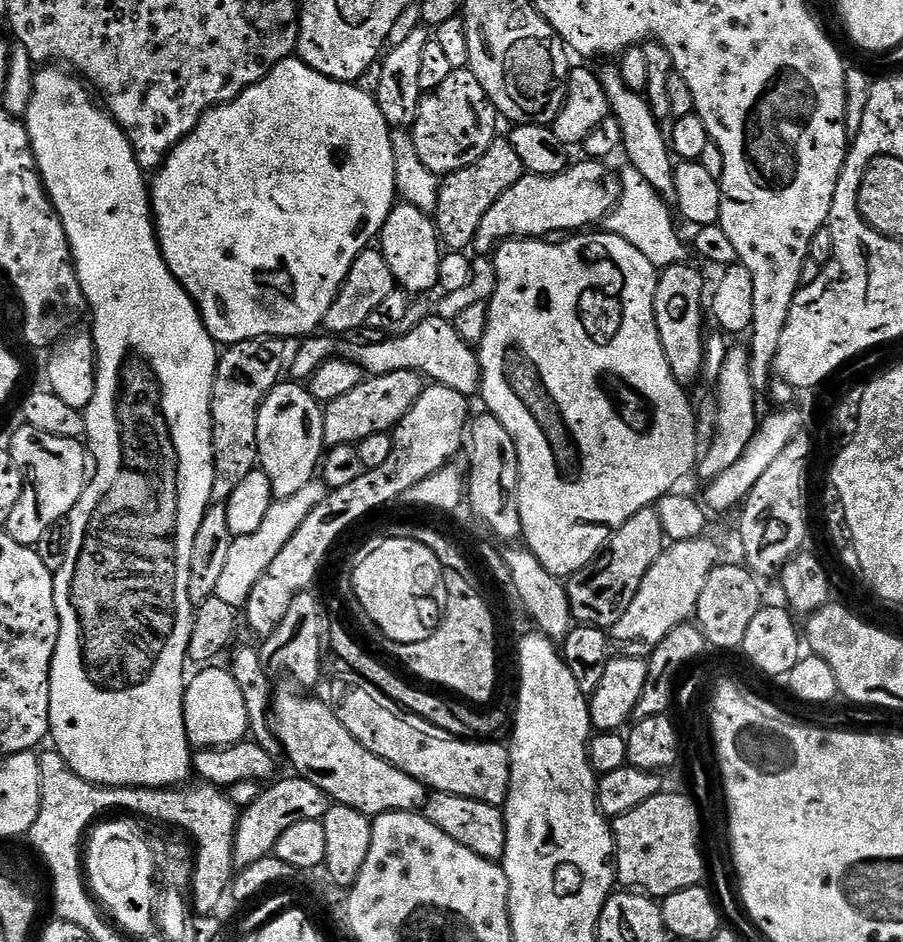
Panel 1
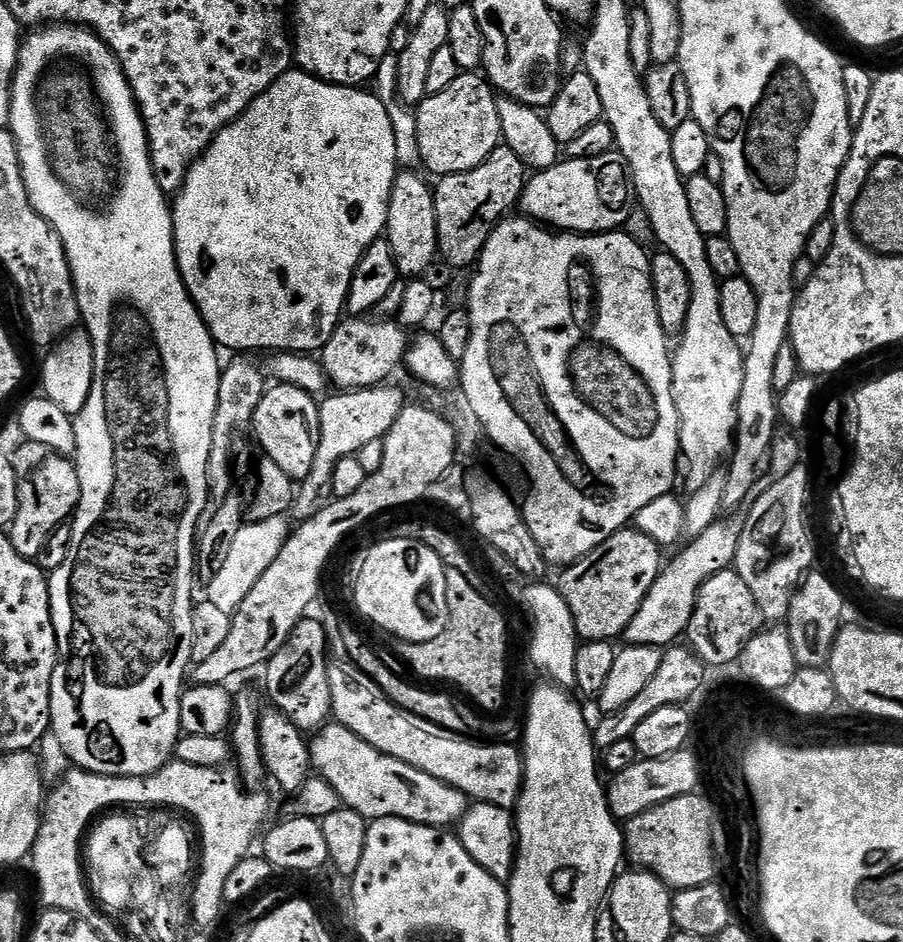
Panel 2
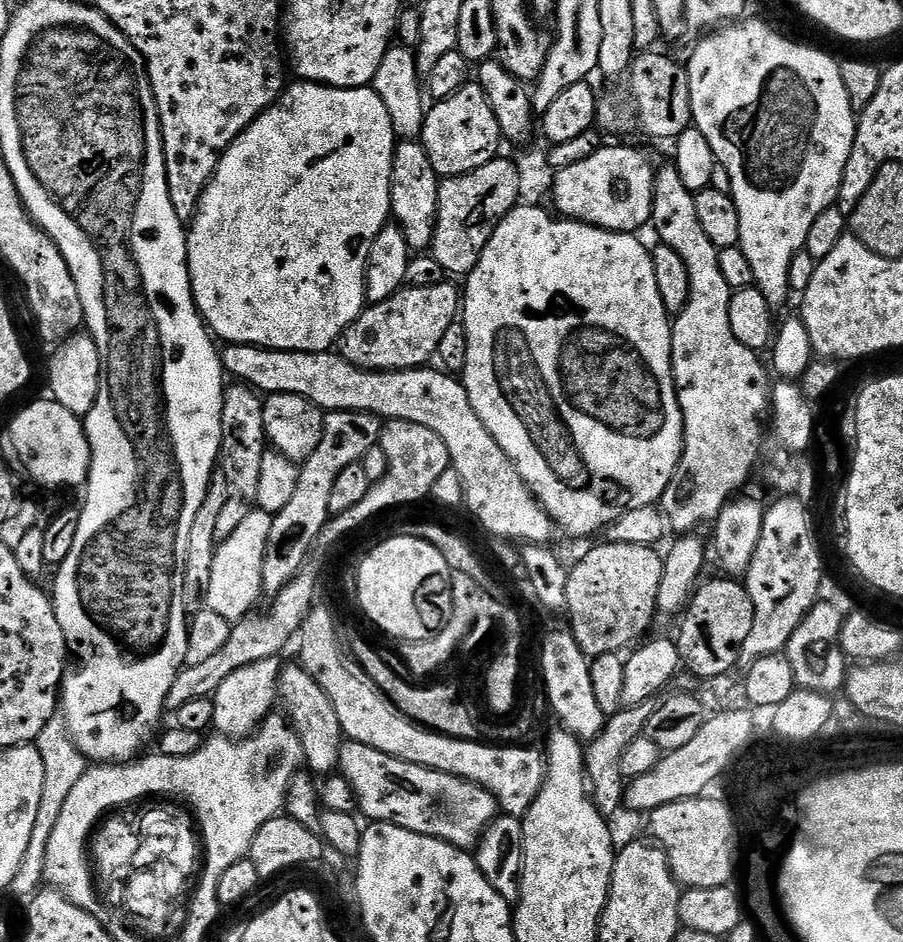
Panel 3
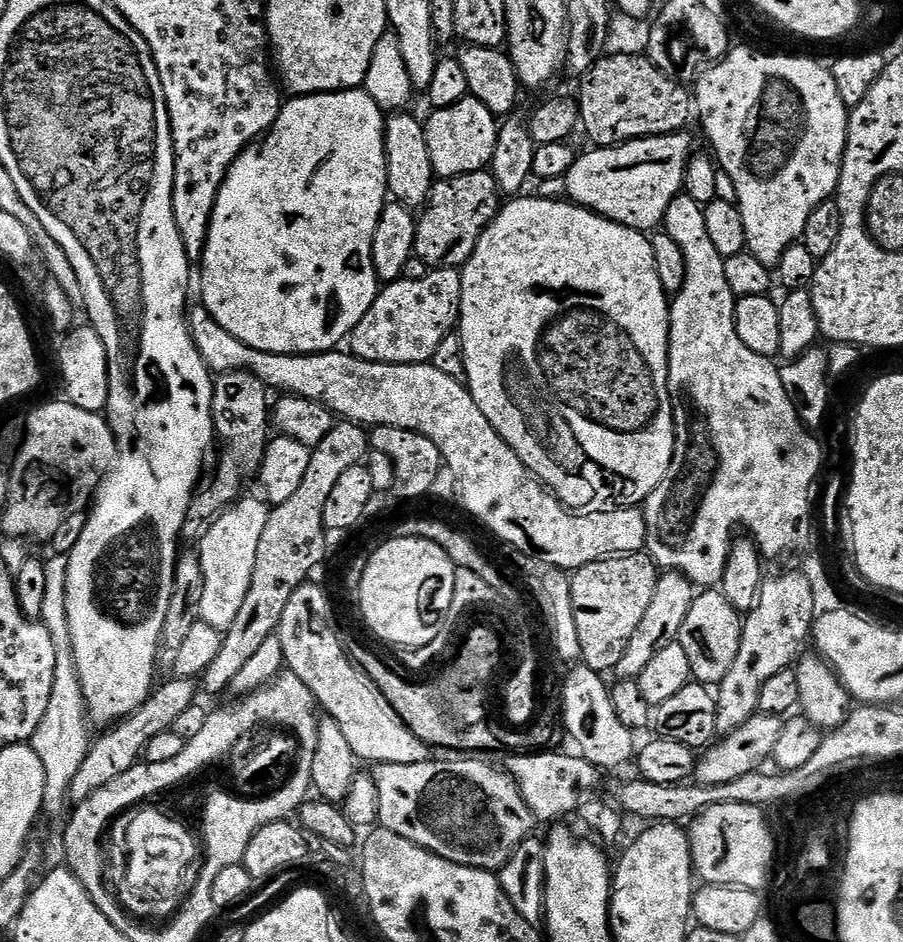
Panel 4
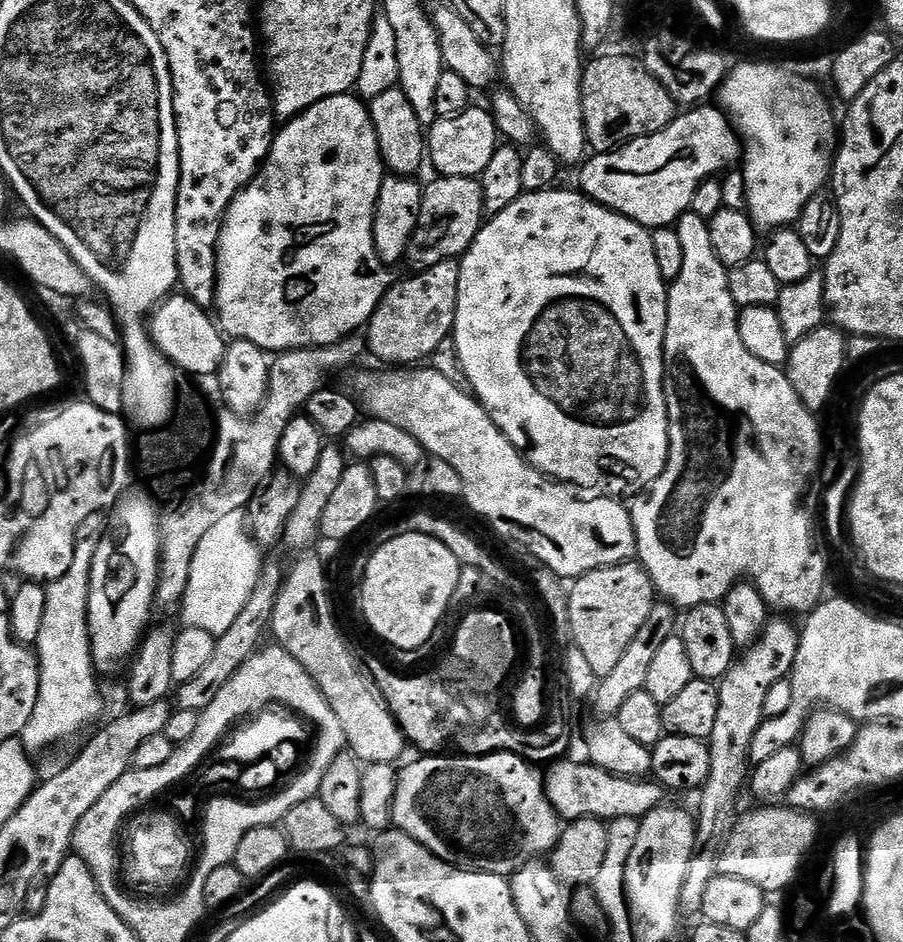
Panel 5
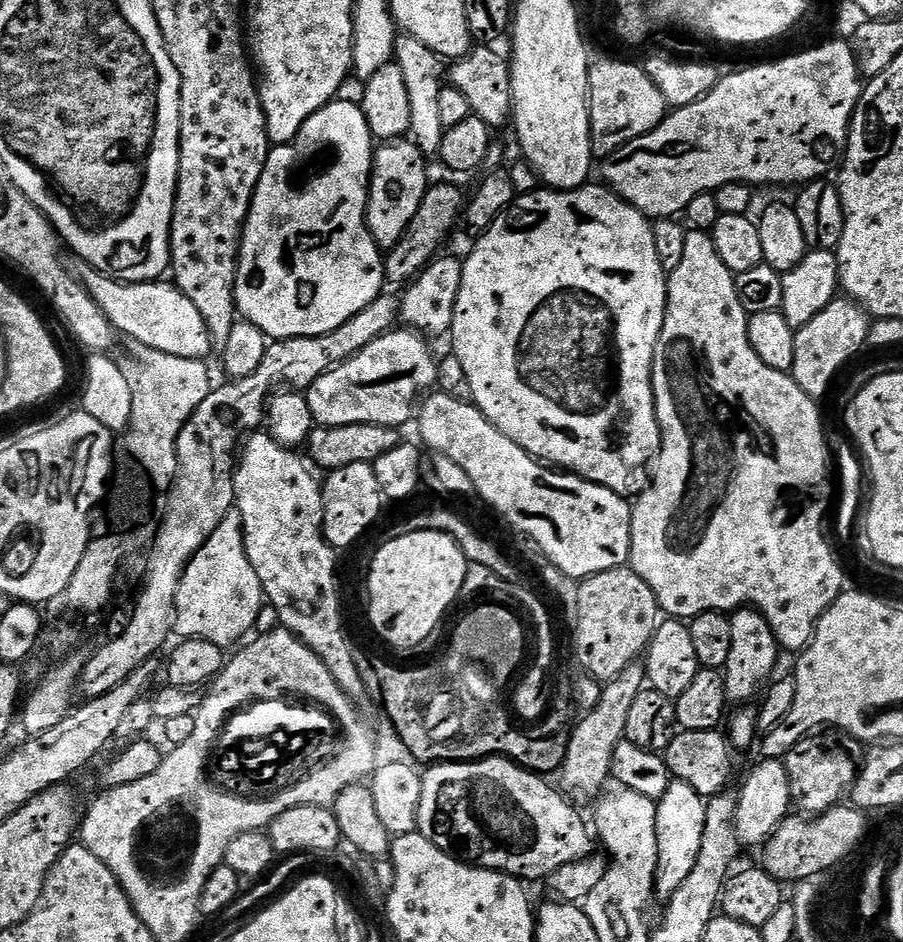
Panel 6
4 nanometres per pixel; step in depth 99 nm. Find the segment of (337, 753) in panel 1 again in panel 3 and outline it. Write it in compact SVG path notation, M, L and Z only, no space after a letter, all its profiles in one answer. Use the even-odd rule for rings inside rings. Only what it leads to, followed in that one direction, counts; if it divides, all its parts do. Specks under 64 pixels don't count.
M348 740L341 747L338 772L350 782L359 811L361 813L364 811L369 816L367 818L369 821L414 830L414 834L426 834L430 838L445 840L456 848L475 849L483 838L484 831L491 826L498 815L496 799L482 786L471 784L470 781L458 778L454 774L442 774L438 770L430 770L399 760L390 754L382 754L382 750L374 750L362 742Z

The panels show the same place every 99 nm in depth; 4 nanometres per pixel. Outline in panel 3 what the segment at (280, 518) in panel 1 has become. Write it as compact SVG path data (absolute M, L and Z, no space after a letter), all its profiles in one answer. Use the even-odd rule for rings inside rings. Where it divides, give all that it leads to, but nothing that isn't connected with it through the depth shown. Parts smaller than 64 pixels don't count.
M254 510L250 514L246 514L246 518L242 518L242 522L239 523L238 528L234 530L234 534L230 534L230 538L219 541L216 545L214 570L210 570L210 590L208 591L206 607L214 610L214 614L222 614L222 618L226 618L230 622L245 619L245 617L252 612L250 610L255 606L256 599L261 599L262 562L264 561L264 551L270 538L272 517L273 513L271 512Z

